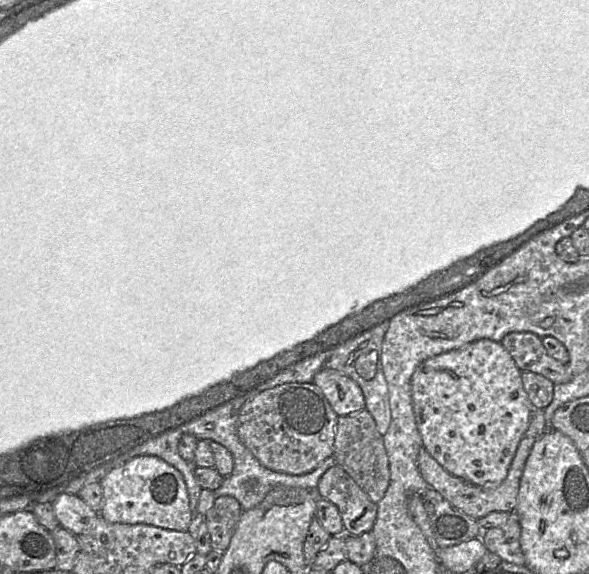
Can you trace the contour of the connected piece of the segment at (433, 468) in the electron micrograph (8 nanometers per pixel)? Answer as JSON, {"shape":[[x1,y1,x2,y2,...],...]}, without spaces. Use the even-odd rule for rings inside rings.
{"shape":[[532,409,529,416,528,429,518,445,515,456,508,470,508,474,505,480,498,485,477,486,451,475,424,449,424,447,421,448,418,454,418,468,429,487,439,492,452,506,475,520,479,520,493,511,515,513,520,480,524,471,525,463,534,443,545,432,546,421,544,410]]}

